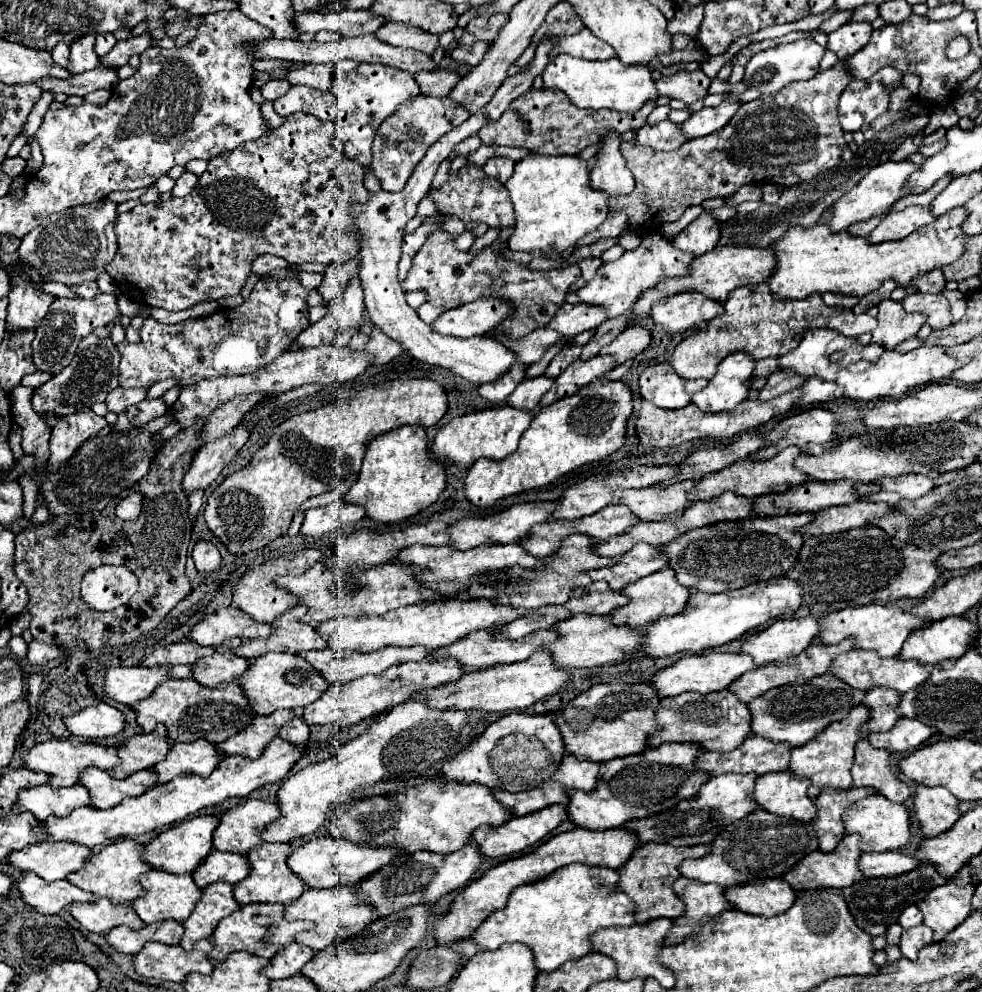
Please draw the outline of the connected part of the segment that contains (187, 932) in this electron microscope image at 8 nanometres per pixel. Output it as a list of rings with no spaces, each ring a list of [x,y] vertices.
[[[224,882],[210,884],[202,890],[200,900],[196,902],[192,914],[188,916],[186,924],[182,922],[184,934],[180,940],[180,946],[188,952],[196,940],[210,938],[218,922],[226,916],[230,916],[236,908],[240,908],[232,896],[232,886]]]

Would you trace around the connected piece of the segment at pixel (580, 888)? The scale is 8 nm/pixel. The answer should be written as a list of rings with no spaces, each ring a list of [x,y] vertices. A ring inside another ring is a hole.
[[[572,864],[538,882],[518,886],[510,894],[506,908],[492,912],[470,936],[470,942],[484,950],[496,950],[504,942],[522,942],[532,948],[536,968],[548,972],[560,968],[568,960],[578,960],[580,956],[590,954],[588,936],[598,928],[630,926],[632,922],[634,904],[622,890],[618,890],[616,870]]]

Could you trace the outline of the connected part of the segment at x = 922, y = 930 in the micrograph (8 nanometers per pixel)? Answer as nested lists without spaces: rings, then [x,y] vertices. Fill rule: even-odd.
[[[920,924],[920,926],[908,928],[908,930],[902,932],[898,948],[900,948],[902,956],[906,956],[908,960],[916,960],[920,948],[924,948],[930,942],[932,942],[932,930],[924,924]]]

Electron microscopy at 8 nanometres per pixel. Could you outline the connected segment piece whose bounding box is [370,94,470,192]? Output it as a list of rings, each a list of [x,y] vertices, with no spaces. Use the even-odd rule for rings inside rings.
[[[418,94],[418,96],[402,102],[400,108],[392,116],[388,116],[388,120],[384,120],[384,124],[380,124],[380,128],[374,136],[374,144],[372,144],[370,168],[380,178],[382,188],[386,192],[400,192],[404,188],[404,184],[408,182],[408,176],[412,176],[412,170],[416,168],[416,164],[424,158],[424,152],[440,136],[444,136],[452,128],[460,126],[468,116],[470,116],[470,112],[462,104],[450,100],[448,96],[436,98],[436,96]]]

